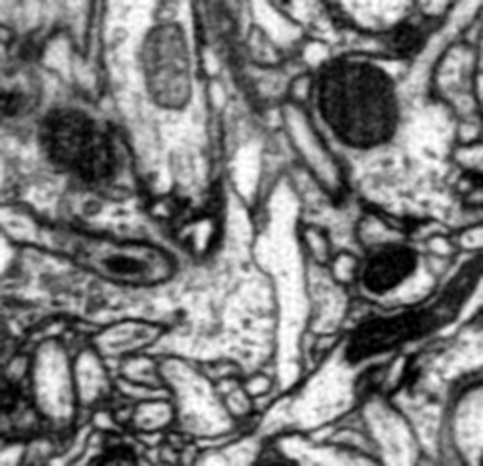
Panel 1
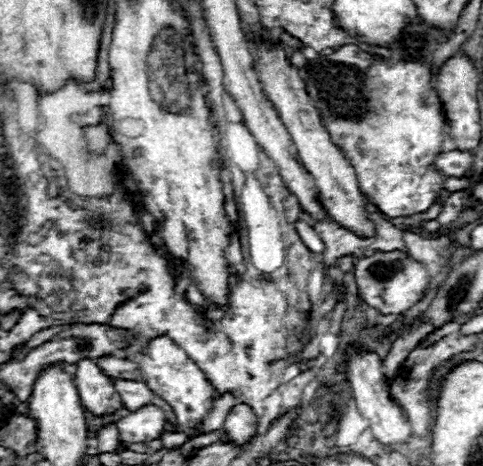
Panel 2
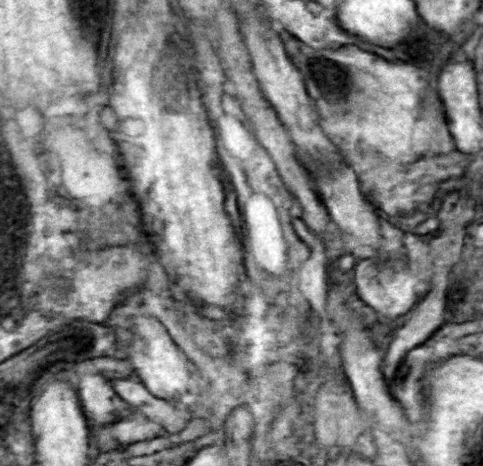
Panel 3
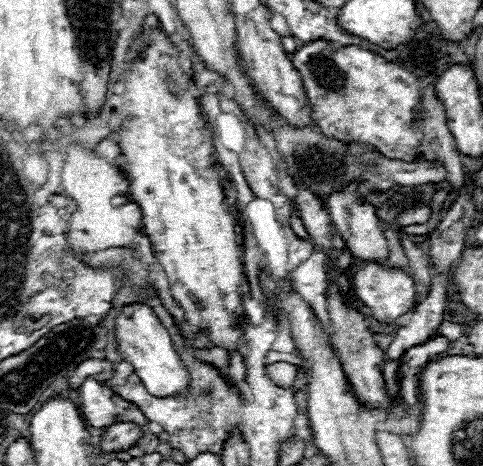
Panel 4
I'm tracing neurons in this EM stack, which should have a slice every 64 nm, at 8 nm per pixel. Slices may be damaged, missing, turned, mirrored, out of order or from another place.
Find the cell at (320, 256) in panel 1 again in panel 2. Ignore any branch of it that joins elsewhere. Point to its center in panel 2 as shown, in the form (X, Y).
(308, 235)

